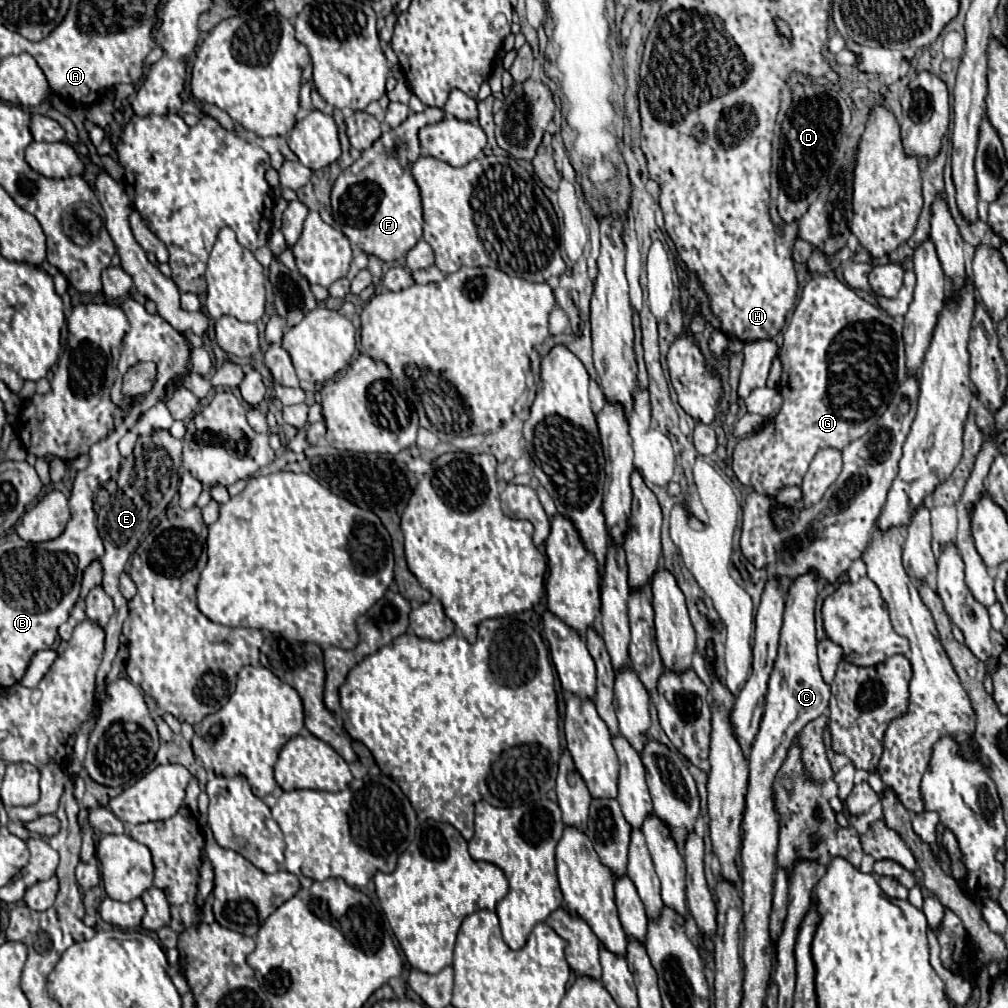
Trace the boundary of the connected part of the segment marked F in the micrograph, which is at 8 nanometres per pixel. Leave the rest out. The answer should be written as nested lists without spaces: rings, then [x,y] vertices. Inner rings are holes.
[[[427,107],[421,113],[411,113],[397,131],[393,129],[383,133],[349,169],[337,177],[331,189],[333,219],[357,251],[391,263],[405,257],[407,251],[421,239],[421,197],[409,167],[420,156],[419,129],[429,123],[439,123],[443,117],[445,113],[439,107]]]

